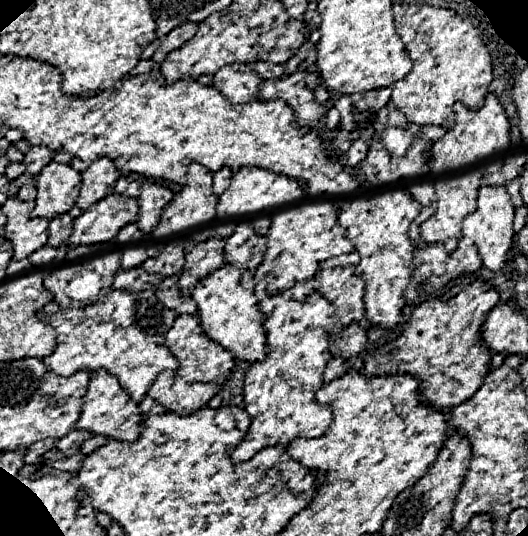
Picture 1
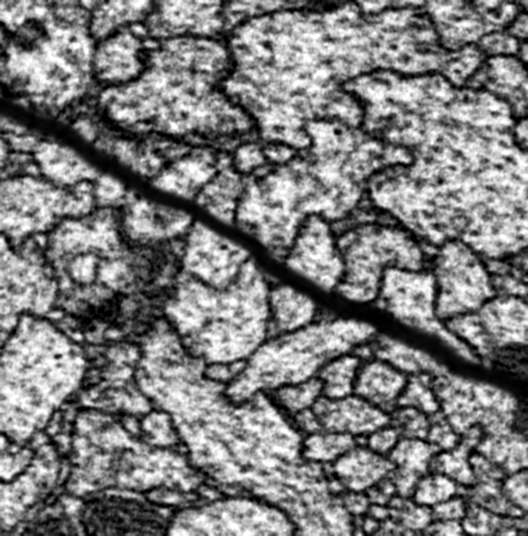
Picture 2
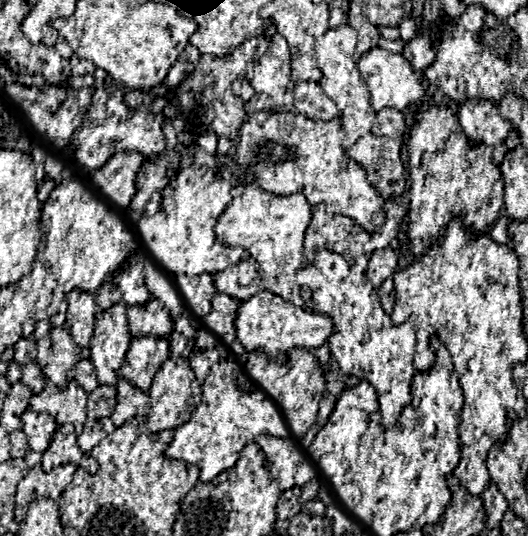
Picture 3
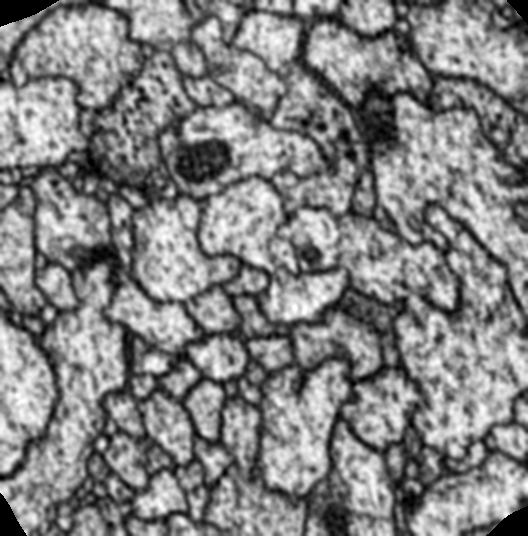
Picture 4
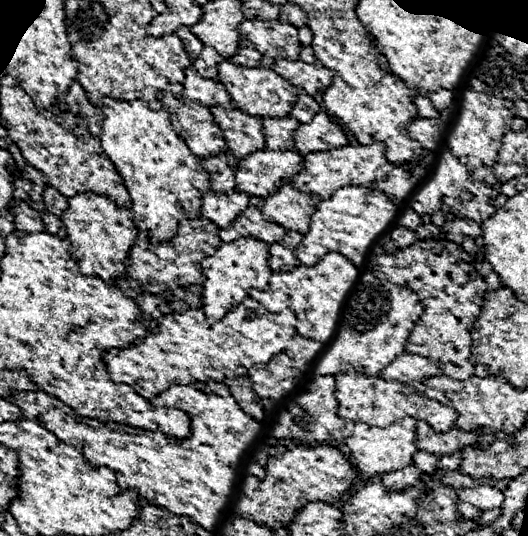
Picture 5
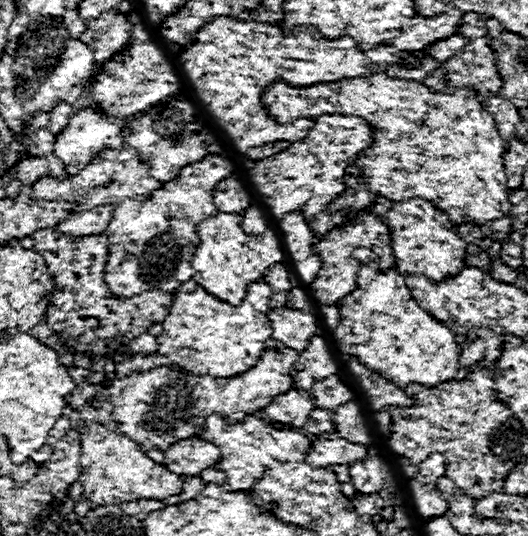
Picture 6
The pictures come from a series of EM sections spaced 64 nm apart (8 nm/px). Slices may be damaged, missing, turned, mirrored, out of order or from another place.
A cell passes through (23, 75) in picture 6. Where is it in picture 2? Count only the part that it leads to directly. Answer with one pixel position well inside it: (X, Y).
(50, 51)

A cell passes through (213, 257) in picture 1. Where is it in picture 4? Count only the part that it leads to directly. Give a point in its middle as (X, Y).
(255, 325)

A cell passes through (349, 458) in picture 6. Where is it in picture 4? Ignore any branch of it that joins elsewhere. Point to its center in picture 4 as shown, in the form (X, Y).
(122, 409)

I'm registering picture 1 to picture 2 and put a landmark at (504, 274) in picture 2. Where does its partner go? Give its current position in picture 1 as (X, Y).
(89, 441)

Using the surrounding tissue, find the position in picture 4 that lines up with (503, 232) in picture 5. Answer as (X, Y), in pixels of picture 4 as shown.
(46, 145)

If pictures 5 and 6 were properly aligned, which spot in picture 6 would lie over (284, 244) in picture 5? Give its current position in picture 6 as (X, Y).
(283, 291)

